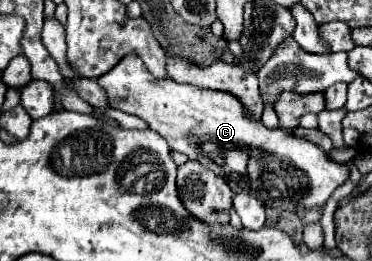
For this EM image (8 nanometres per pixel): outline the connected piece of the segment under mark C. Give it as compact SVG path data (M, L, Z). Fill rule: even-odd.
M125 55L111 71L101 75L97 83L105 91L109 107L141 117L151 131L159 133L169 143L173 151L185 153L189 159L195 159L203 167L209 167L215 175L221 175L235 193L253 193L269 207L295 211L299 207L309 209L315 205L325 205L329 195L349 179L349 169L343 163L333 163L319 145L309 143L305 139L297 139L285 129L269 131L261 121L245 119L239 99L233 99L233 95L229 93L211 91L187 83L175 83L169 75L153 77L137 55ZM251 155L253 155L253 183L247 173L247 161Z

